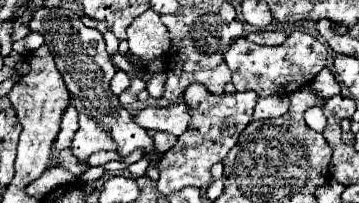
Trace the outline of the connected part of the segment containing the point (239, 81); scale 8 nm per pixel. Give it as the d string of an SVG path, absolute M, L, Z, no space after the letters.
M293 32L279 46L259 46L245 38L233 42L233 46L225 52L225 64L233 72L233 84L237 92L253 90L259 96L289 96L295 90L307 86L315 74L319 74L327 64L327 46L319 42L315 36L305 32Z

